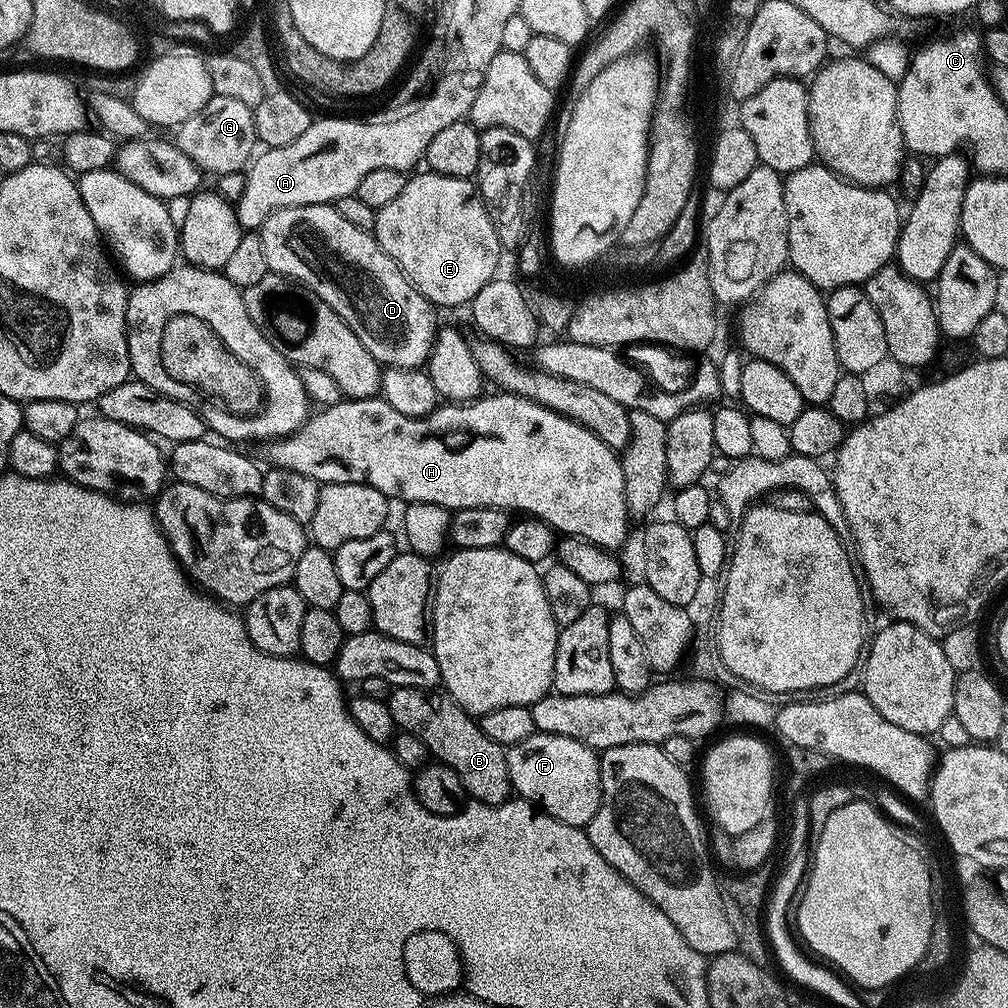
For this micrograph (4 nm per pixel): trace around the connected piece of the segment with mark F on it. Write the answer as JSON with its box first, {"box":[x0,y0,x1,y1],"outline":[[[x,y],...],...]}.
{"box":[507,732,600,829],"outline":[[[536,732],[526,742],[518,742],[507,749],[508,769],[513,793],[519,799],[536,805],[540,811],[550,814],[558,822],[566,822],[566,826],[587,829],[588,824],[598,814],[600,805],[600,757],[582,742],[574,742],[574,738],[562,738],[558,734]]]}

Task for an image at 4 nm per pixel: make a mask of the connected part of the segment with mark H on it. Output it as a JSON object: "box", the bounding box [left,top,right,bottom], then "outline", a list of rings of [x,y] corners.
{"box":[267,391,630,550],"outline":[[[497,391],[496,396],[481,395],[475,400],[467,402],[444,402],[441,403],[428,416],[407,416],[394,406],[390,406],[382,398],[370,400],[350,400],[342,398],[334,406],[320,408],[311,415],[307,424],[301,426],[297,432],[278,440],[273,440],[267,445],[268,464],[282,470],[294,470],[297,474],[306,474],[306,478],[314,478],[317,484],[337,484],[338,482],[354,482],[355,484],[369,484],[374,490],[381,492],[383,496],[393,501],[404,500],[408,504],[437,504],[449,510],[458,508],[497,508],[509,514],[523,514],[533,520],[541,520],[552,527],[552,531],[564,536],[578,536],[586,542],[592,542],[596,548],[616,550],[624,544],[628,536],[628,520],[630,513],[626,502],[626,490],[624,489],[624,471],[620,465],[621,457],[617,449],[606,446],[598,434],[586,430],[578,422],[570,417],[558,414],[546,406],[542,406],[537,400],[527,400],[516,396],[513,392]]]}

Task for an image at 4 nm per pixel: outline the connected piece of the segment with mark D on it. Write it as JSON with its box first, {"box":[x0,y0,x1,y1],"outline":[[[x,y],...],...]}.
{"box":[260,204,440,368],"outline":[[[332,204],[280,208],[264,220],[260,233],[269,271],[303,284],[322,298],[383,367],[419,368],[427,363],[440,328],[440,322],[436,320],[437,309],[382,250],[373,233],[358,229]]]}

